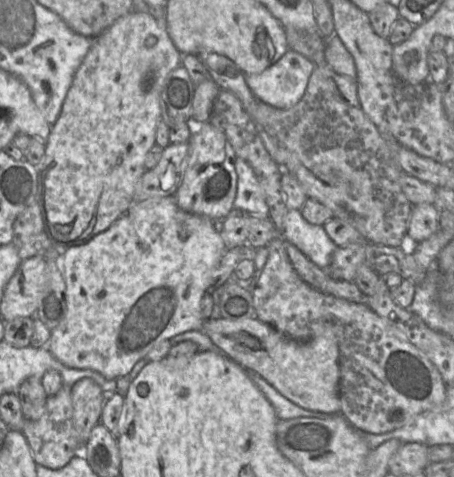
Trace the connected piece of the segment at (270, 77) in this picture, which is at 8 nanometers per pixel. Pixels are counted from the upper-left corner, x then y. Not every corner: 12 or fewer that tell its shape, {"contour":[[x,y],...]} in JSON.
{"contour":[[289,49],[245,75],[254,96],[278,109],[303,97],[314,63]]}

